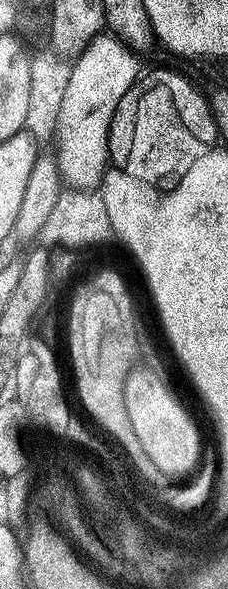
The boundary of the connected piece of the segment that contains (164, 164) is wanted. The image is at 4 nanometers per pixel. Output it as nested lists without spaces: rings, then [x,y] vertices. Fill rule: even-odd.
[[[152,82],[149,86],[141,86],[141,84],[131,86],[124,96],[135,98],[137,113],[132,149],[123,167],[124,173],[133,176],[141,184],[182,176],[205,153],[204,149],[199,147],[196,139],[181,125],[172,106],[169,92],[157,82]]]

